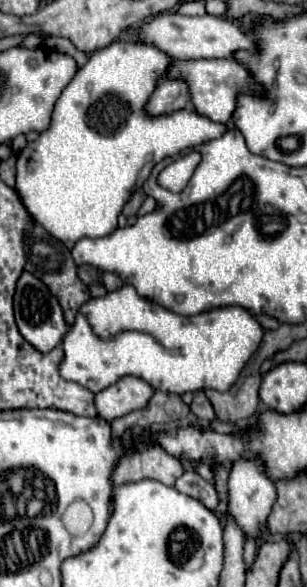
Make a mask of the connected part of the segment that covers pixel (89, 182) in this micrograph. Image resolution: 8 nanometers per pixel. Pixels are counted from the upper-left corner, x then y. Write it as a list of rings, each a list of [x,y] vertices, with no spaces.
[[[116,40],[112,42],[110,46],[102,48],[102,50],[96,50],[90,54],[88,62],[74,74],[74,78],[70,80],[70,84],[62,90],[60,98],[56,100],[56,106],[54,106],[54,114],[52,114],[52,126],[42,132],[34,142],[28,142],[26,148],[18,154],[16,158],[16,190],[22,198],[22,204],[26,206],[26,210],[30,212],[30,216],[42,224],[54,238],[62,240],[66,244],[66,248],[74,248],[74,244],[82,238],[100,238],[100,236],[108,236],[116,226],[118,226],[118,214],[122,212],[122,206],[126,204],[126,200],[130,198],[130,194],[140,188],[144,184],[144,180],[148,178],[150,170],[154,168],[154,164],[158,164],[160,160],[164,160],[166,156],[174,156],[186,148],[194,148],[194,146],[200,146],[200,144],[206,144],[218,136],[222,136],[226,132],[226,126],[220,124],[220,122],[212,122],[208,116],[202,116],[198,114],[196,110],[178,110],[178,112],[170,112],[170,114],[162,114],[162,116],[148,116],[146,112],[146,104],[150,100],[150,96],[154,94],[158,82],[166,76],[166,72],[170,70],[170,64],[172,64],[172,58],[162,52],[158,46],[154,44],[142,44],[142,42],[134,42],[134,40]]]

